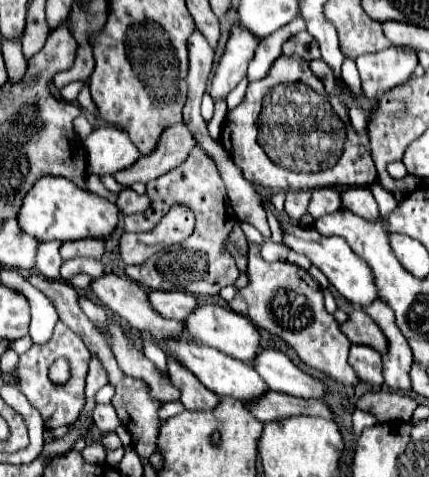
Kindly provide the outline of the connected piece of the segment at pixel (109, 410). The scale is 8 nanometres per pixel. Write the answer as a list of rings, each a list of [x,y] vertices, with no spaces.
[[[97,404],[93,410],[93,420],[101,432],[113,432],[119,426],[119,418],[111,404]]]

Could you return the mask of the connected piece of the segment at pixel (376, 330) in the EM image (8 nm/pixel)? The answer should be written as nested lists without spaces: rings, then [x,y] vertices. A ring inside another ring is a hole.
[[[363,310],[351,312],[349,320],[341,328],[343,328],[343,334],[353,344],[365,344],[365,346],[375,348],[379,354],[387,354],[387,348],[389,348],[387,336]]]

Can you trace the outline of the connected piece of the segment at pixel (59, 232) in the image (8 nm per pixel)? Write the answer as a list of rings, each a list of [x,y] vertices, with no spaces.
[[[43,176],[23,198],[19,208],[19,226],[23,232],[39,242],[49,240],[77,240],[77,238],[105,238],[117,224],[117,206],[99,198],[97,194],[77,188],[71,180],[61,176]]]

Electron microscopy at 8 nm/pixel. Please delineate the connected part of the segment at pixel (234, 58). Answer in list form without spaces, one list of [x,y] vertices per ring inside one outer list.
[[[235,22],[231,28],[231,38],[225,46],[225,54],[221,56],[217,68],[215,68],[215,76],[211,80],[211,98],[217,100],[225,100],[227,94],[241,82],[241,78],[245,78],[247,72],[247,64],[255,52],[255,44],[259,40],[255,40],[255,36],[251,36],[251,32],[247,32],[245,28],[239,28],[239,24]]]

